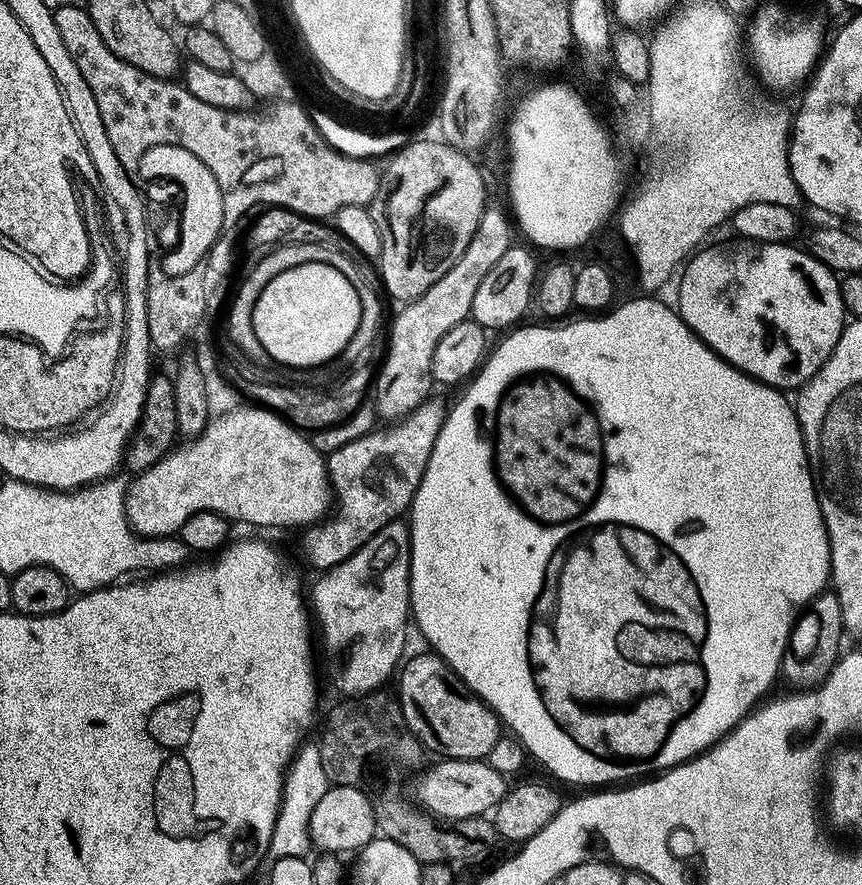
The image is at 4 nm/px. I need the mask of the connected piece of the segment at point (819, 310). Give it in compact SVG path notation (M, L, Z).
M738 242L740 244L732 244L729 248L708 248L697 251L683 265L680 280L680 304L678 303L678 311L684 317L684 323L716 353L724 360L728 361L733 368L739 368L747 376L752 376L755 380L760 380L763 384L768 384L772 388L781 390L799 389L803 384L813 376L821 366L826 362L826 358L834 350L834 346L838 342L840 333L844 330L846 323L846 313L844 303L840 297L840 280L837 273L831 272L822 262L818 262L813 258L811 252L803 247L794 247L791 243L779 244L763 244L753 242Z

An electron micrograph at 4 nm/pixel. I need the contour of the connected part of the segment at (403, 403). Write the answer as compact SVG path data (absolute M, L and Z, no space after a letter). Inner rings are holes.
M485 207L482 218L478 222L478 230L474 238L470 238L470 246L422 294L417 300L407 301L404 308L396 316L392 324L392 337L388 340L388 357L384 360L384 369L380 377L374 380L374 392L376 388L376 404L374 411L381 421L395 422L403 420L425 400L429 399L434 381L431 372L431 360L434 358L435 347L439 340L454 326L458 326L463 320L469 319L472 314L474 294L478 294L478 286L482 286L482 278L494 270L498 258L506 254L508 248L513 247L512 232L514 224L509 213L500 208ZM505 212L505 213L504 213Z

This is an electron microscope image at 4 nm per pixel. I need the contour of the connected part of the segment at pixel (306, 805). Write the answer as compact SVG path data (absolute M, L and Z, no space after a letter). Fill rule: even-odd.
M305 743L297 751L295 760L292 761L284 777L284 791L280 802L280 813L276 819L276 826L272 841L267 850L267 855L272 860L286 858L287 856L304 856L310 848L308 823L314 814L314 806L322 802L322 796L328 792L330 782L326 778L326 770L322 770L320 749L315 743Z

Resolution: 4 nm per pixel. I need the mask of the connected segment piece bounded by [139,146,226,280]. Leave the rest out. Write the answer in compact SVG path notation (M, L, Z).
M157 146L148 150L142 158L139 174L146 184L168 180L180 188L182 212L178 244L175 250L168 251L161 258L159 269L163 275L179 280L194 265L205 259L215 241L221 237L222 226L225 227L224 204L217 179L204 162L199 161L190 150L185 150L182 146Z

